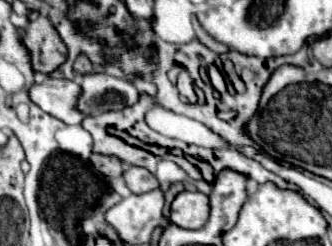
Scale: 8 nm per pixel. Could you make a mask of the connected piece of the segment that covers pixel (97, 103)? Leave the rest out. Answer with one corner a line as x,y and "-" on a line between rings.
109,73
83,75
79,79
81,95
75,109
83,115
99,115
111,109
123,109
139,99
139,91
127,79
113,77

